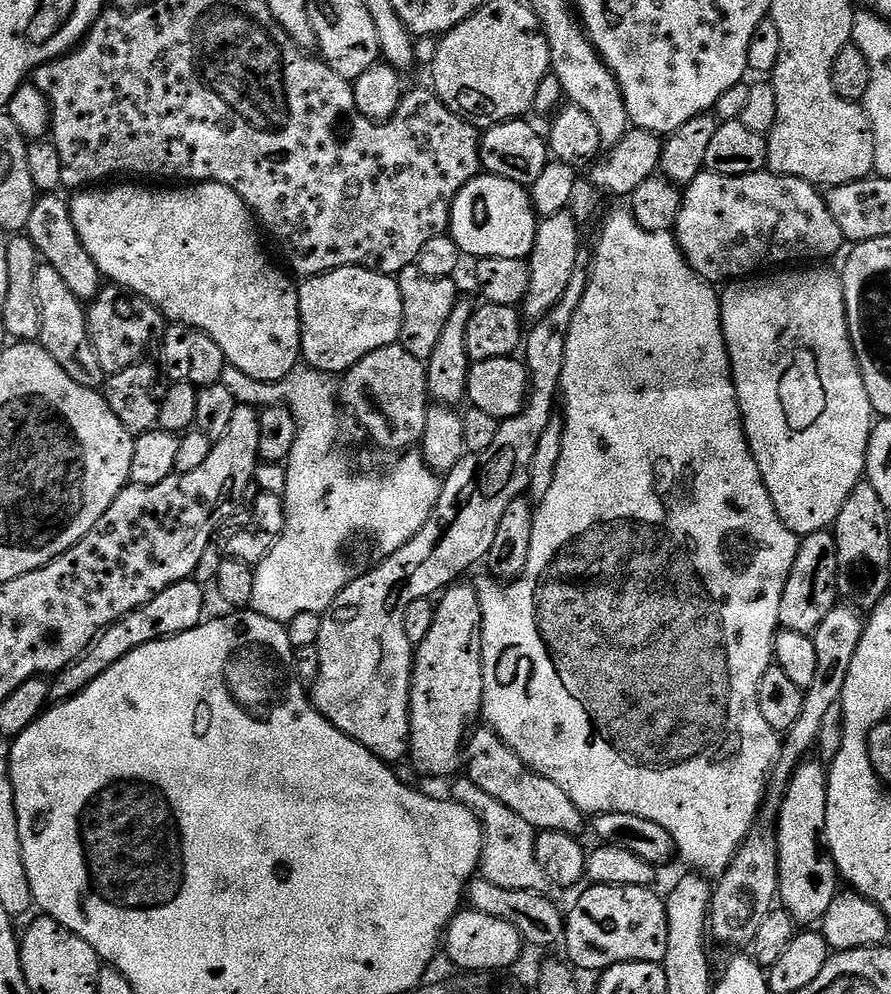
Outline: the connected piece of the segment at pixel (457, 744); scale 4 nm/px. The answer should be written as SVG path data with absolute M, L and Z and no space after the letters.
M457 582L444 589L435 601L434 626L426 638L415 645L412 657L412 689L410 690L410 738L408 750L410 763L424 776L455 777L462 768L462 753L469 735L468 719L479 717L484 706L484 671L480 653L480 627L482 610L475 587L470 583Z

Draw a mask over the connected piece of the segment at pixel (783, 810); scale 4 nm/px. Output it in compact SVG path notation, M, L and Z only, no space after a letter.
M805 758L792 771L786 794L778 802L780 813L776 816L774 835L778 846L778 866L780 867L779 903L784 911L791 914L800 926L812 926L823 921L830 902L838 895L838 873L834 858L828 852L824 831L826 830L826 798L828 797L828 768L819 759Z

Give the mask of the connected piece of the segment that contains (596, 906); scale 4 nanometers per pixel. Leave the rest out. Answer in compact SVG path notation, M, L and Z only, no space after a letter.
M588 886L577 898L576 905L566 912L562 944L568 947L567 959L577 969L585 968L593 974L626 962L660 964L666 958L668 923L664 900L652 891L651 887Z

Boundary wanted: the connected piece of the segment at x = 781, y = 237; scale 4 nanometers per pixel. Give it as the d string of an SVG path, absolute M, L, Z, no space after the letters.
M705 170L686 185L683 194L682 210L678 210L678 222L674 229L676 243L700 279L713 286L763 273L768 270L763 268L771 264L796 266L799 260L828 262L824 260L838 255L840 247L846 244L842 230L838 230L838 222L834 222L834 217L830 215L824 196L816 185L798 178L775 176L767 170L741 176L714 174Z

